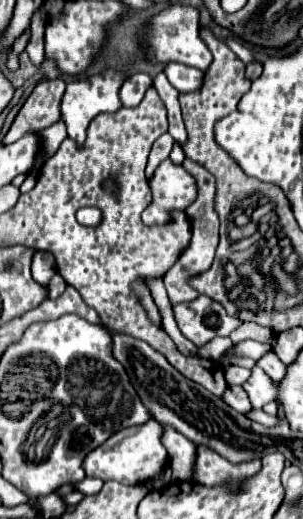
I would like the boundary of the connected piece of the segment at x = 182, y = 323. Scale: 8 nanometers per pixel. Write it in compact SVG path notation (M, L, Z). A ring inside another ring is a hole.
M199 295L191 303L175 305L173 313L181 333L197 347L205 345L213 337L229 336L242 323L238 317L227 315L221 303L205 295Z

